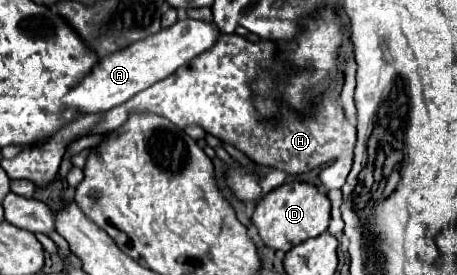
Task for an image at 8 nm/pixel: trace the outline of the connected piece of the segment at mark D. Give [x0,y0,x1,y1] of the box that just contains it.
[251,179,331,251]

